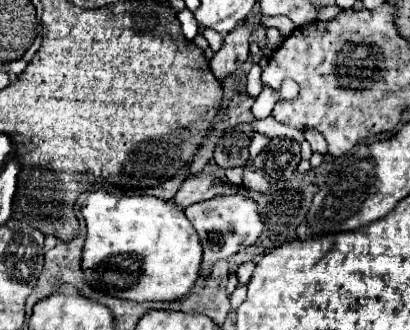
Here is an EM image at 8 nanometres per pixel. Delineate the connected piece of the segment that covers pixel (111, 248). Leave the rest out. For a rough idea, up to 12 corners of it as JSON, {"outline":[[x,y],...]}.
{"outline":[[94,190],[84,282],[172,302],[202,246],[172,200]]}

